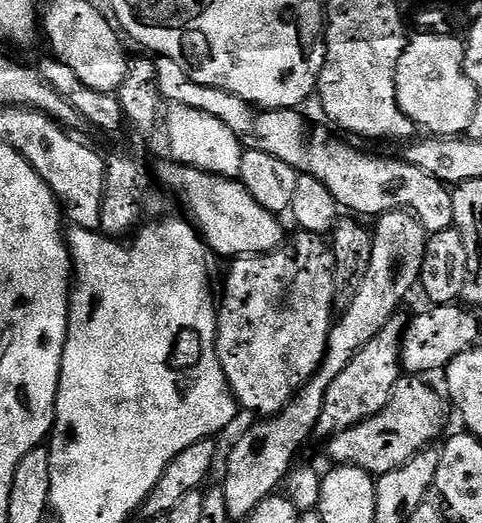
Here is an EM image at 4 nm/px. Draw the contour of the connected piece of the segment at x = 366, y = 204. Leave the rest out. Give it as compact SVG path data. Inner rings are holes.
M156 57L154 61L159 97L164 103L171 102L167 104L172 107L184 106L197 112L205 112L221 120L221 124L225 124L229 132L236 134L246 149L269 152L269 156L285 160L289 168L300 174L308 174L321 180L321 184L325 184L325 188L333 192L333 200L337 200L344 211L355 216L378 216L394 210L406 210L415 215L416 220L427 229L428 235L454 227L452 191L444 182L429 176L429 172L421 172L421 168L413 168L413 164L402 157L378 158L375 154L366 154L365 151L342 142L347 141L342 137L334 138L326 125L314 130L299 115L298 109L261 110L221 88L197 84L188 76L185 68L181 68L181 64L160 57Z

